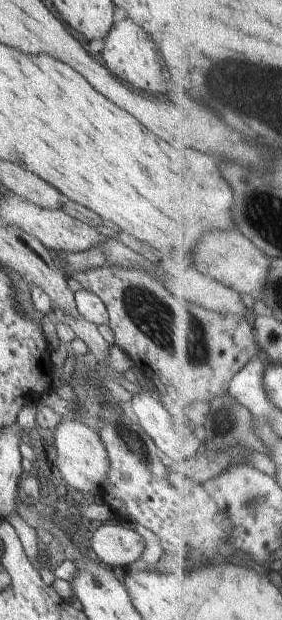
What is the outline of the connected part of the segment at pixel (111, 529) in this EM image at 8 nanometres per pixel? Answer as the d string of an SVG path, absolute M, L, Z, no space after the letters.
M117 520L99 526L89 544L89 553L112 570L116 567L127 569L133 561L148 556L144 538Z

